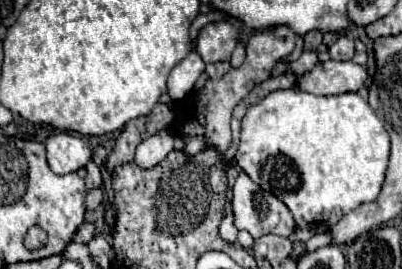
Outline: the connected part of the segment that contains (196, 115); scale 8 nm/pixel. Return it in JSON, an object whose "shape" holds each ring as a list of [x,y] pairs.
{"shape":[[[279,25],[273,29],[265,29],[265,31],[257,31],[251,35],[249,43],[247,43],[247,57],[243,61],[241,67],[231,69],[229,73],[225,73],[221,79],[213,81],[207,79],[205,87],[199,91],[193,91],[185,101],[175,103],[177,111],[175,111],[175,123],[169,127],[171,133],[175,133],[177,137],[183,137],[183,141],[191,141],[193,137],[203,135],[207,141],[207,147],[217,149],[219,153],[225,153],[231,145],[231,129],[229,129],[229,121],[231,121],[231,113],[235,109],[235,105],[257,85],[263,83],[265,79],[271,77],[275,65],[279,59],[291,55],[293,47],[295,47],[295,39],[297,35],[287,27],[287,25]]]}

